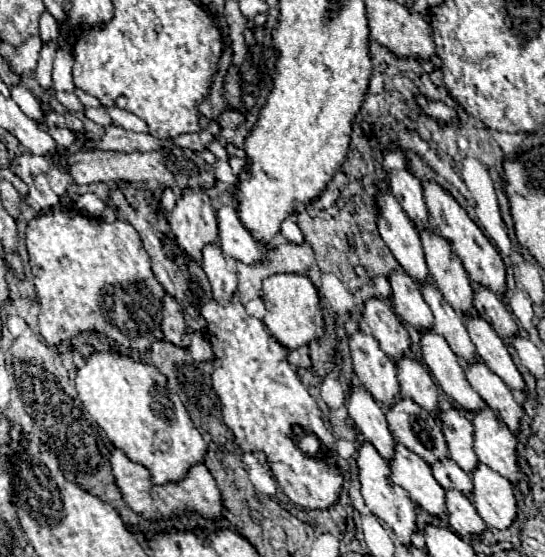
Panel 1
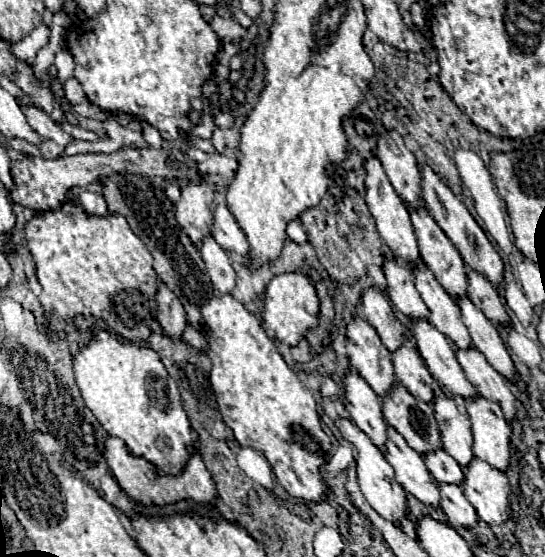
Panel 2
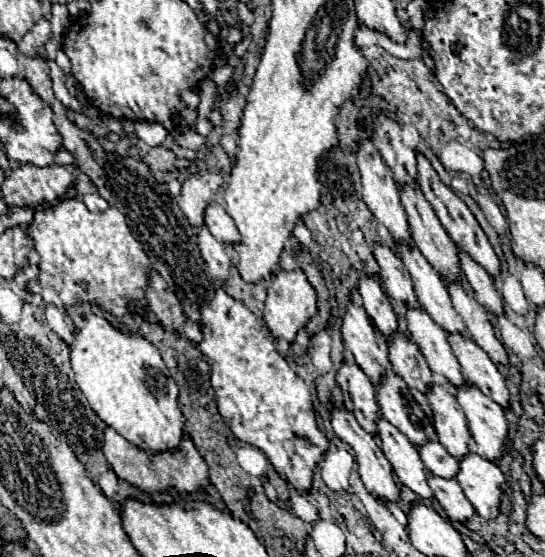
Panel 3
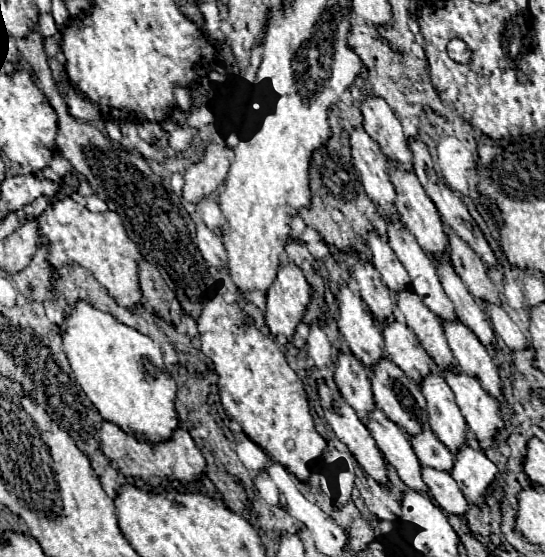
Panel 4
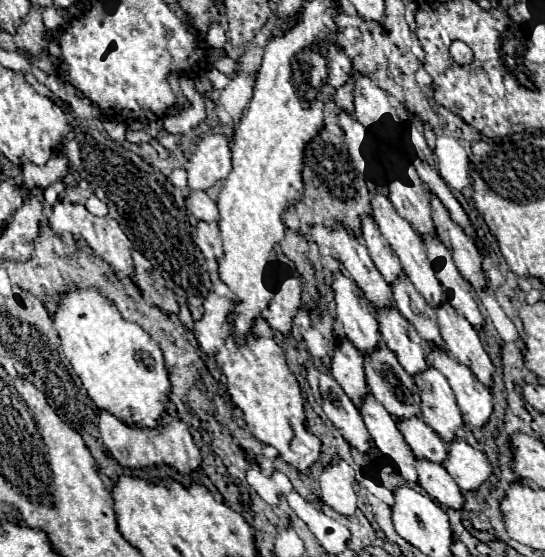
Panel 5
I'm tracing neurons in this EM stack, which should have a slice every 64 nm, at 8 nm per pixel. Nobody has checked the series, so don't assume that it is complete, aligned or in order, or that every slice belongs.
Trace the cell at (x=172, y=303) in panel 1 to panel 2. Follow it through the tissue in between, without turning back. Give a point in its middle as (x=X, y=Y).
(x=170, y=312)

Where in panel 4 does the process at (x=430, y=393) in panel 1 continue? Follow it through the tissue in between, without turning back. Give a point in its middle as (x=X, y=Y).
(x=405, y=350)

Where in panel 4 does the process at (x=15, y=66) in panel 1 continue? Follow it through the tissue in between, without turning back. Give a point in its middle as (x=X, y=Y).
(x=47, y=27)

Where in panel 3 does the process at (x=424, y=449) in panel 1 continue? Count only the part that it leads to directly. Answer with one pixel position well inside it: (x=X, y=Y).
(x=409, y=410)

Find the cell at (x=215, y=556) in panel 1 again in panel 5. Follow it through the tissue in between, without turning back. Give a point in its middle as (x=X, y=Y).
(x=179, y=528)

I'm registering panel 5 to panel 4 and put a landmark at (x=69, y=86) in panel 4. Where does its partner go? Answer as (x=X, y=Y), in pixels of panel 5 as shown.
(x=69, y=86)

